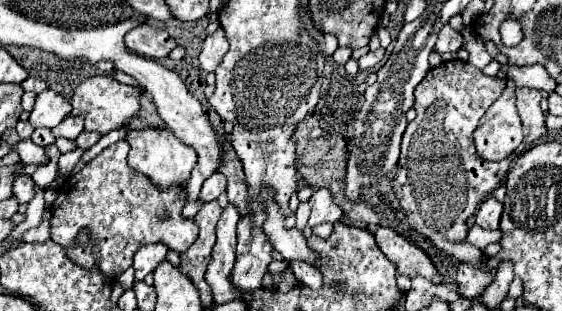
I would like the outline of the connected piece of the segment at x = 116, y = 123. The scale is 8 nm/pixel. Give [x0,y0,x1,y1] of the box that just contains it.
[71,76,141,134]

